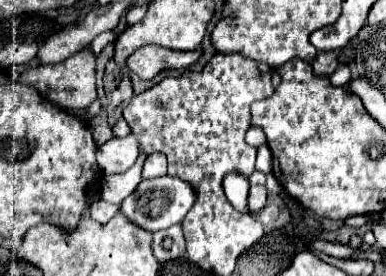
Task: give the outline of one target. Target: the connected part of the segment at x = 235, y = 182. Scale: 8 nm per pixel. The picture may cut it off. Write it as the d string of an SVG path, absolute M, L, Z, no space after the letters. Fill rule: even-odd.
M226 175L224 193L238 211L248 211L248 189L250 183L244 175Z

